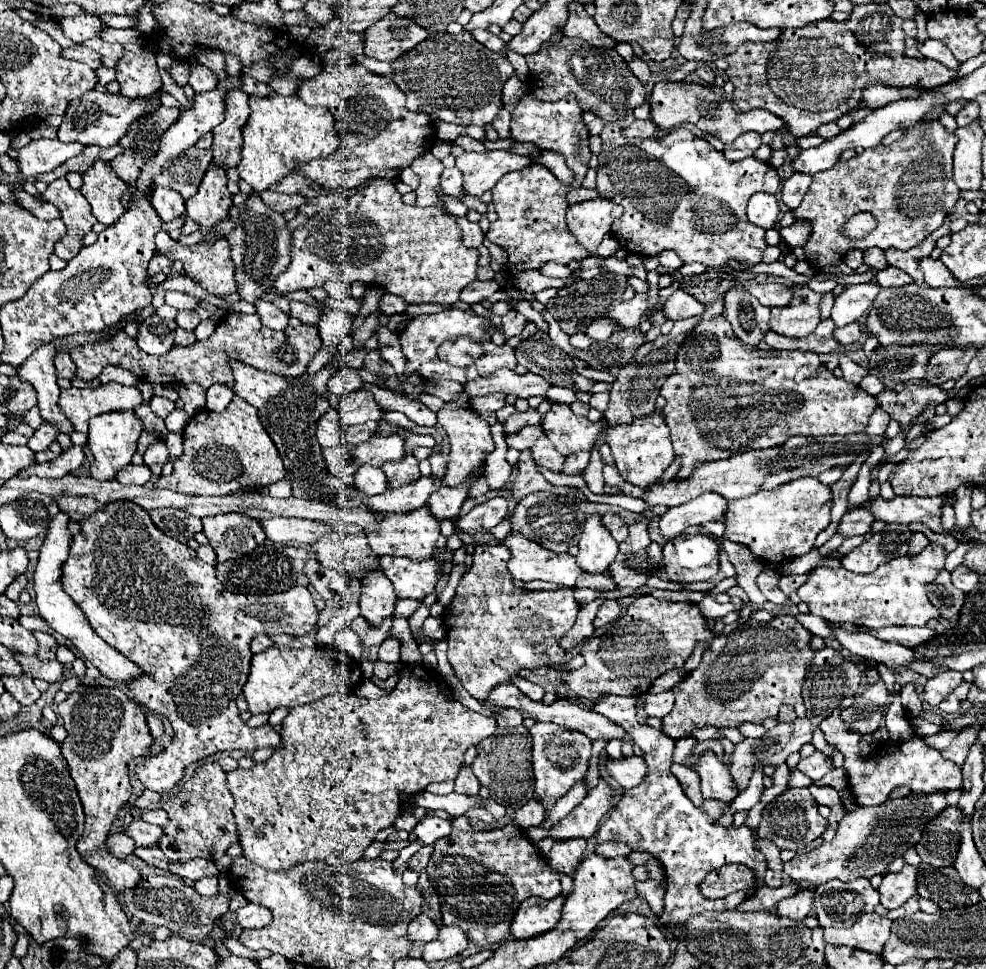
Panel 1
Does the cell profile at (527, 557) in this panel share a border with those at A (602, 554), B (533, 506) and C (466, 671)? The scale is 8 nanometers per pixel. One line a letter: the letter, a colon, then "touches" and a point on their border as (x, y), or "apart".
A: touches (578, 564)
B: touches (538, 543)
C: touches (507, 560)

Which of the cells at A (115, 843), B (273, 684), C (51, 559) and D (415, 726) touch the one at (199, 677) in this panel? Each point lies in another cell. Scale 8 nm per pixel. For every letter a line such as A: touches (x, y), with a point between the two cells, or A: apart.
A: apart
B: touches (248, 673)
C: touches (90, 624)
D: touches (279, 741)

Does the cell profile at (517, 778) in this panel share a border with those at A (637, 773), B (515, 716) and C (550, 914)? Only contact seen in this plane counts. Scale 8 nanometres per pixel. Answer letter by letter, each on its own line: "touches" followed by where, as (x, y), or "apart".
A: apart
B: touches (510, 726)
C: apart

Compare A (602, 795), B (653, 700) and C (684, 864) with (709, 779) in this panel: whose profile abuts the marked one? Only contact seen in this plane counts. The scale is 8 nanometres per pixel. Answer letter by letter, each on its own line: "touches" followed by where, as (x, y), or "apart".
A: apart
B: apart
C: touches (717, 799)

